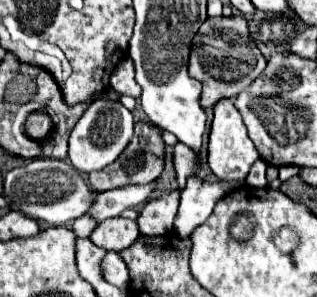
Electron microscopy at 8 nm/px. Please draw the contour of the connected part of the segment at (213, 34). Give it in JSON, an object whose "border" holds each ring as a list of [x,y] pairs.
{"border":[[[242,16],[208,18],[192,40],[188,72],[202,84],[202,98],[200,98],[202,108],[212,108],[218,100],[236,96],[236,92],[248,86],[252,80],[256,80],[264,72],[264,68],[266,60],[252,42],[246,20]]]}

